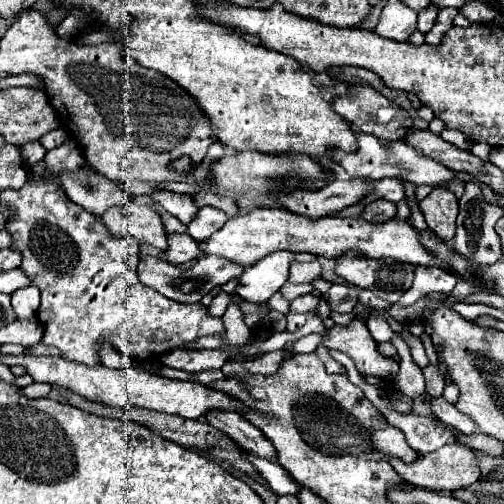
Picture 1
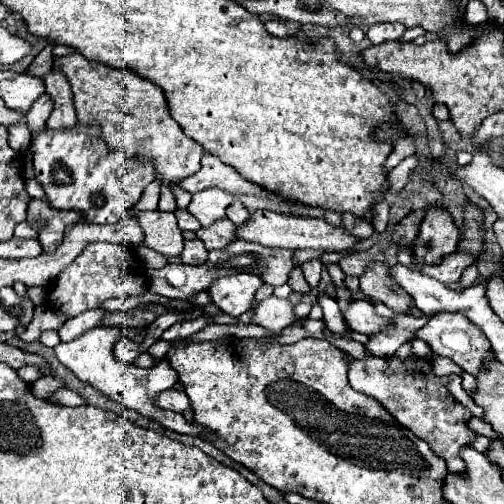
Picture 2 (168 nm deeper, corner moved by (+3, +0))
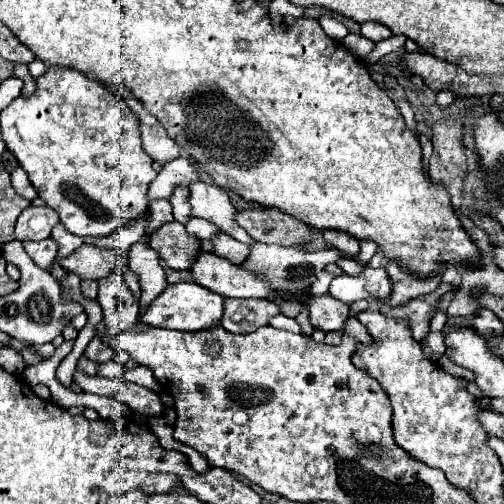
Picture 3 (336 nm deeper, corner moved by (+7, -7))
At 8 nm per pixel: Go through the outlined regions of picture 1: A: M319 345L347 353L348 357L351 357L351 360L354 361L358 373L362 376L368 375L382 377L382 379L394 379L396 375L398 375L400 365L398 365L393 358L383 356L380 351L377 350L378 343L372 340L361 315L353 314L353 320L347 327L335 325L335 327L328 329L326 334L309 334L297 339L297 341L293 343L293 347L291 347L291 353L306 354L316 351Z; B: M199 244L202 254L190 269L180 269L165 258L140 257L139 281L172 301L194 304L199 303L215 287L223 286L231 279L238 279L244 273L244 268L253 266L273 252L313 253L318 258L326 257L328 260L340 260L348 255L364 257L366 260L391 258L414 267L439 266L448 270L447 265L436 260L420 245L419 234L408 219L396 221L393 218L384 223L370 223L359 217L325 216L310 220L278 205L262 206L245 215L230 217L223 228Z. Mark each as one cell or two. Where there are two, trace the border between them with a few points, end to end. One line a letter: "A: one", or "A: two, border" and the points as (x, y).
A: one
B: two, border (202, 254), (210, 253), (224, 256), (244, 267)

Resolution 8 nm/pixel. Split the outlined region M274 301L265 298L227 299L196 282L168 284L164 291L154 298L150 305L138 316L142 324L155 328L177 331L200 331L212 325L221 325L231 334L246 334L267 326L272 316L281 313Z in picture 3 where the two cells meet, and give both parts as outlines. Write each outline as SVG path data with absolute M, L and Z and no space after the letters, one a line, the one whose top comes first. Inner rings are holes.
M196 282L168 284L167 288L164 288L164 291L150 302L146 310L139 314L138 321L167 330L200 331L212 325L220 325L224 312L224 299L225 296L215 294Z
M247 298L247 299L224 299L224 312L221 316L220 325L231 334L246 334L254 332L258 328L267 326L272 316L281 313L278 305L274 301L265 298Z

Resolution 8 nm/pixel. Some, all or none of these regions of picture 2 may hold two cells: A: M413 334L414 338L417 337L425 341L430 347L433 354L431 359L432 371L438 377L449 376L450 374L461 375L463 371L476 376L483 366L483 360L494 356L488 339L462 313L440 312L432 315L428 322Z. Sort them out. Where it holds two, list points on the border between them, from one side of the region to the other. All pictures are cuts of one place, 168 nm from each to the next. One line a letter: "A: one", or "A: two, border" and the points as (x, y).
A: two, border (433, 356), (451, 358), (463, 370)

